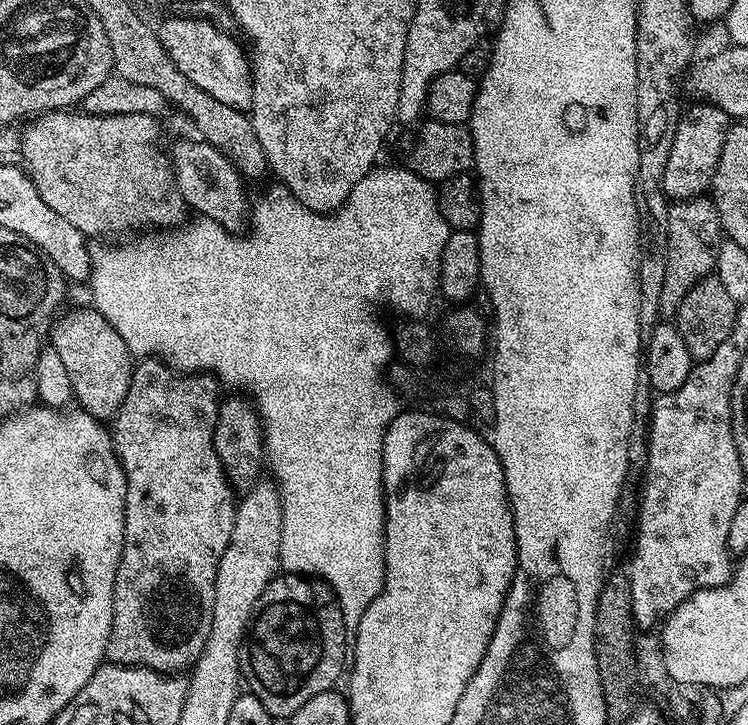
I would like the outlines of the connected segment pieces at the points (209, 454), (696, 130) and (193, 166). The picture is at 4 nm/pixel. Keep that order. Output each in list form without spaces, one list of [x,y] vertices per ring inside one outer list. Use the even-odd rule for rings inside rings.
[[[155,358],[141,359],[132,369],[130,390],[126,390],[126,398],[122,398],[122,406],[116,411],[110,424],[112,444],[116,448],[116,456],[120,459],[122,470],[126,474],[124,545],[114,578],[112,629],[108,635],[108,651],[106,653],[107,659],[113,664],[124,664],[128,668],[149,668],[165,674],[180,674],[191,669],[206,646],[214,610],[214,582],[218,574],[218,562],[230,542],[230,530],[234,530],[234,518],[238,503],[234,489],[228,482],[228,476],[224,473],[222,462],[214,450],[214,426],[218,422],[221,399],[221,385],[211,374],[181,374],[169,368],[163,360]]]
[[[695,103],[681,111],[678,130],[674,130],[674,146],[670,146],[670,159],[666,162],[664,194],[672,202],[693,200],[695,196],[704,196],[711,189],[714,170],[722,154],[722,142],[730,123],[730,117],[718,106]]]
[[[180,140],[170,148],[172,173],[185,205],[193,213],[218,222],[226,231],[240,234],[245,231],[250,216],[250,199],[244,193],[245,181],[235,165],[214,146],[204,140]]]

